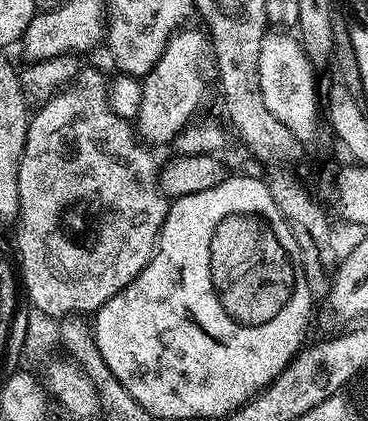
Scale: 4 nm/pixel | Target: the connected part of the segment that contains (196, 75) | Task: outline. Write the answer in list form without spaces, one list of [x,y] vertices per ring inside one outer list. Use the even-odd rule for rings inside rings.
[[[182,28],[170,38],[163,56],[159,56],[155,68],[151,68],[151,72],[145,75],[141,82],[141,103],[135,119],[135,133],[142,143],[150,142],[153,146],[161,146],[164,142],[165,145],[172,143],[177,133],[190,125],[192,118],[189,117],[197,110],[197,104],[201,100],[201,92],[205,88],[205,84],[201,80],[201,66],[197,63],[197,58],[203,57],[204,54],[206,57],[207,38],[200,29],[198,29],[199,31],[189,29]]]

